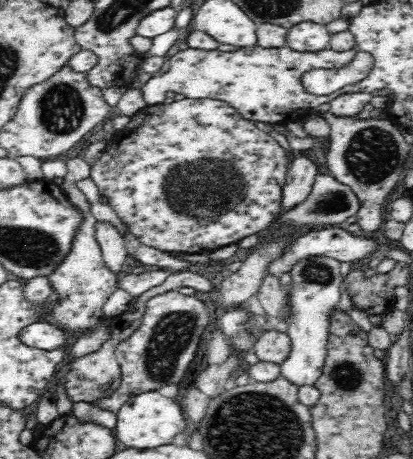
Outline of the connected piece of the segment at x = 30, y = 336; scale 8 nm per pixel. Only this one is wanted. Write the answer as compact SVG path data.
M43 319L25 326L20 330L20 341L34 348L42 348L42 350L58 350L62 346L71 345L75 337L72 334L60 329L60 327Z

